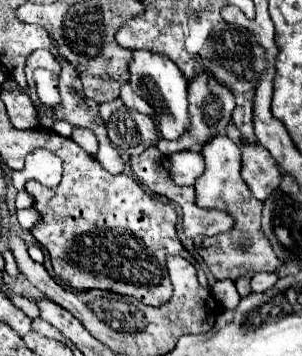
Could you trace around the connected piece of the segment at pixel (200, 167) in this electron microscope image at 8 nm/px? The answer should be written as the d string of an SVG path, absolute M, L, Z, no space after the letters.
M178 151L168 157L170 177L176 185L194 185L204 171L204 159L198 151Z

